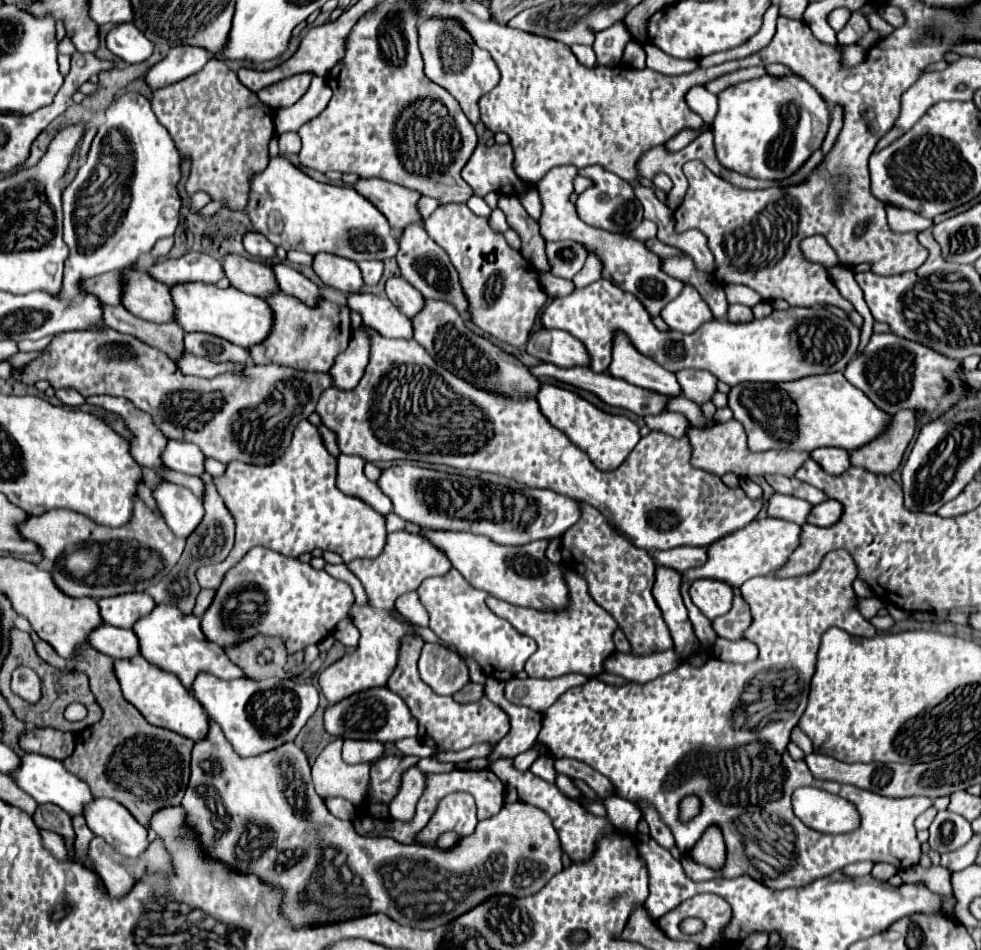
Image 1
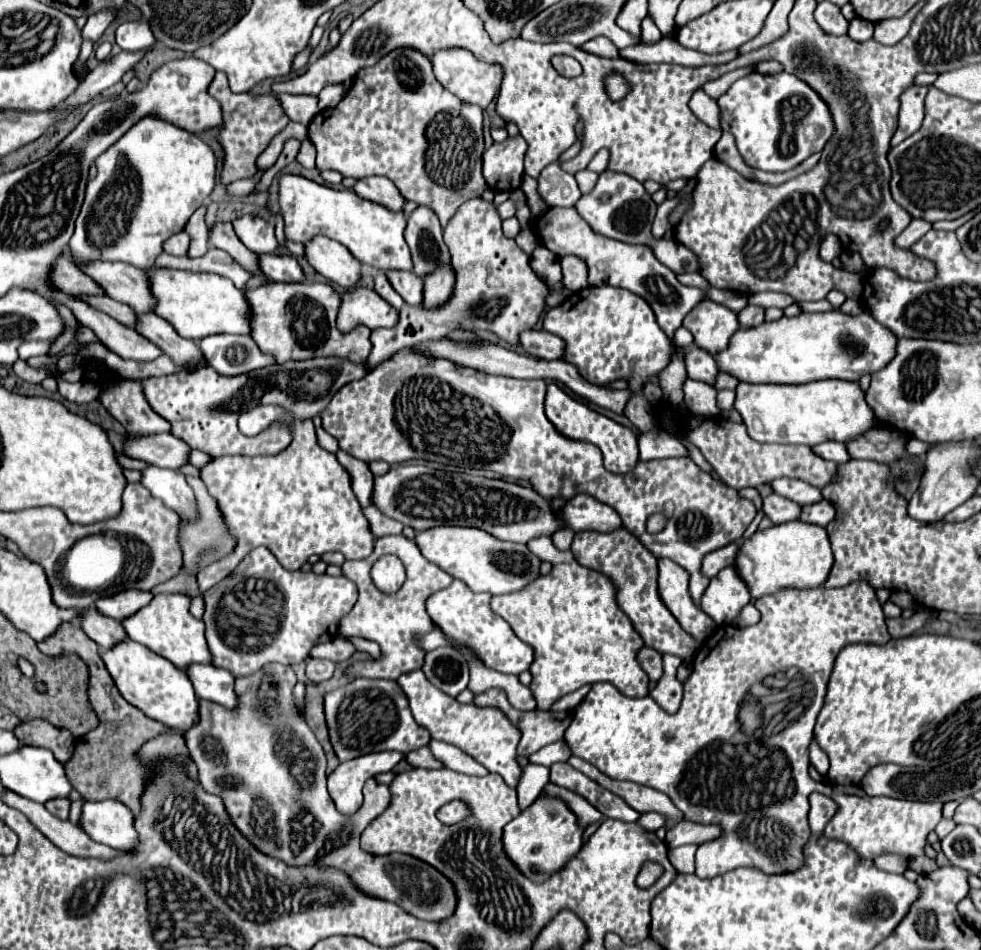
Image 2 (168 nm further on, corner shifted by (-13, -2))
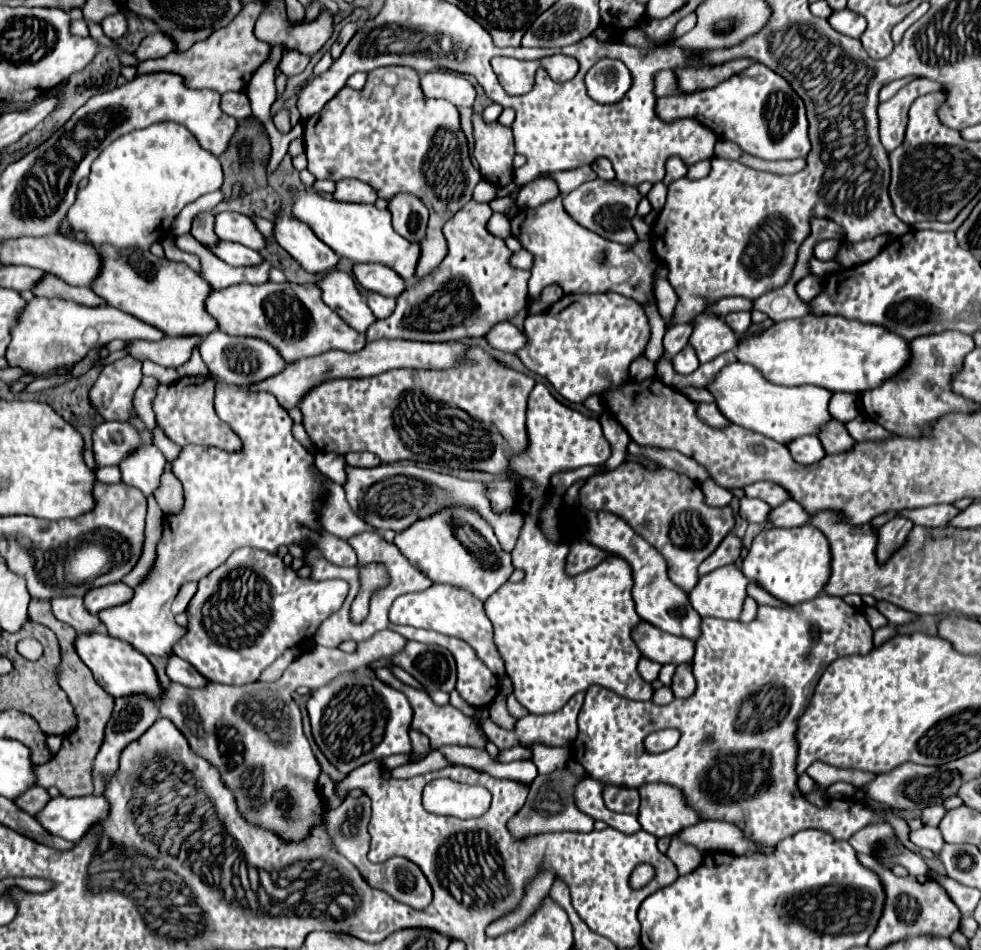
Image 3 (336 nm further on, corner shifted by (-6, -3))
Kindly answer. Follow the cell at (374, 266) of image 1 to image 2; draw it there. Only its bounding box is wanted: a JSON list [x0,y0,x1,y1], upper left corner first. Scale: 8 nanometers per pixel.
[375,272,405,310]

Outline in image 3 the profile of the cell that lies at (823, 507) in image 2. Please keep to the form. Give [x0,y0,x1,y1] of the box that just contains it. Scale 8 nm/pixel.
[768,499,808,527]

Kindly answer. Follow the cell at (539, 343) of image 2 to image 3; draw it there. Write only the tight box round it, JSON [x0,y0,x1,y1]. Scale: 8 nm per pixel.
[484,321,526,353]

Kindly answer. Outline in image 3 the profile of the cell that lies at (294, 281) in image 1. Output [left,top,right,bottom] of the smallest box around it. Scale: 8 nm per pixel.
[208,241,262,265]

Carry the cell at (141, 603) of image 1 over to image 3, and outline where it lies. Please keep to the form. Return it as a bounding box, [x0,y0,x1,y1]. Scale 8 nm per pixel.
[84,583,132,615]

